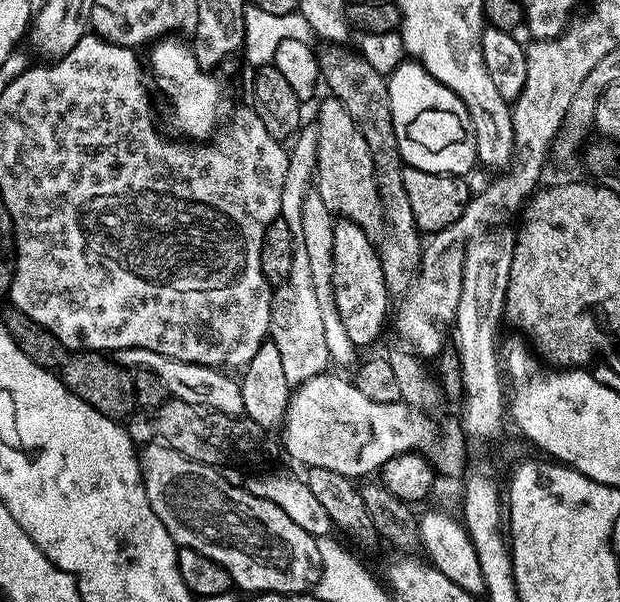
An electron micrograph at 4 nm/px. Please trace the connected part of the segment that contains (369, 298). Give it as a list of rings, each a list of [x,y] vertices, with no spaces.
[[[342,219],[334,222],[333,235],[333,287],[335,288],[337,311],[345,323],[355,346],[371,345],[383,333],[383,324],[388,324],[385,275],[379,258],[376,242],[371,242],[372,234],[357,223]]]

